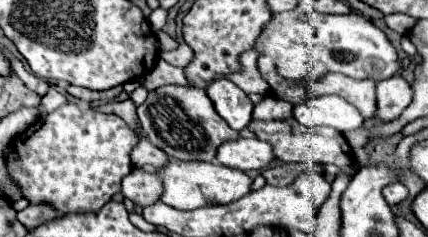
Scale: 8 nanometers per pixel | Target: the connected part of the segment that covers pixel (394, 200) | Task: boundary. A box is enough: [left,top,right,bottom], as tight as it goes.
[382,181,408,205]

